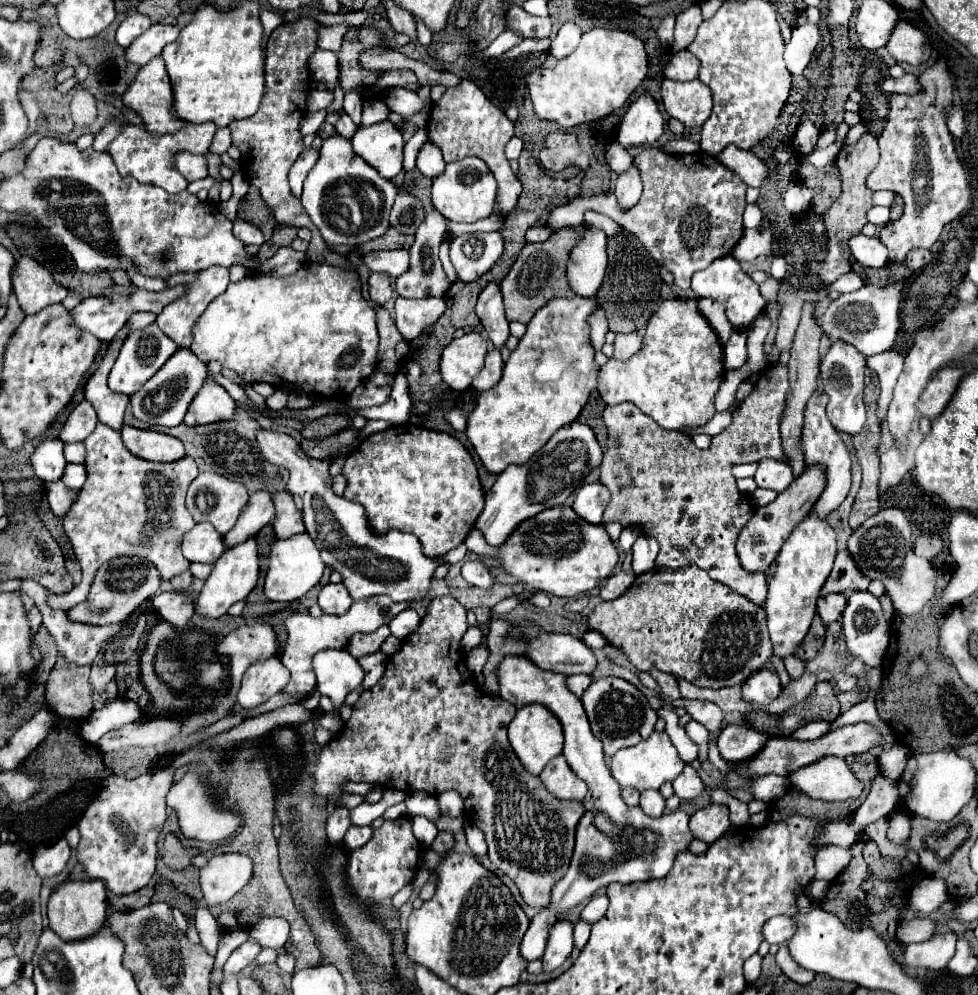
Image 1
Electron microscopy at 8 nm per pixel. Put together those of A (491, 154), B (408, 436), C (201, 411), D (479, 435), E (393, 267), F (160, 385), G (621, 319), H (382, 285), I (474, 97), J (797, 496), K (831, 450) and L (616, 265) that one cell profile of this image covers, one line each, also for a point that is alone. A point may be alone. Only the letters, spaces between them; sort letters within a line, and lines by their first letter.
A I
B
C
D
E
F
G L
H
J
K

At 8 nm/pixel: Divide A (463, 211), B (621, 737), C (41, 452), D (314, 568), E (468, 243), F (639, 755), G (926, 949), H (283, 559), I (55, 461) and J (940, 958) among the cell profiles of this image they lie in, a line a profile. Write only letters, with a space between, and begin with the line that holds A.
A
B
C I
D H
E
F
G J

